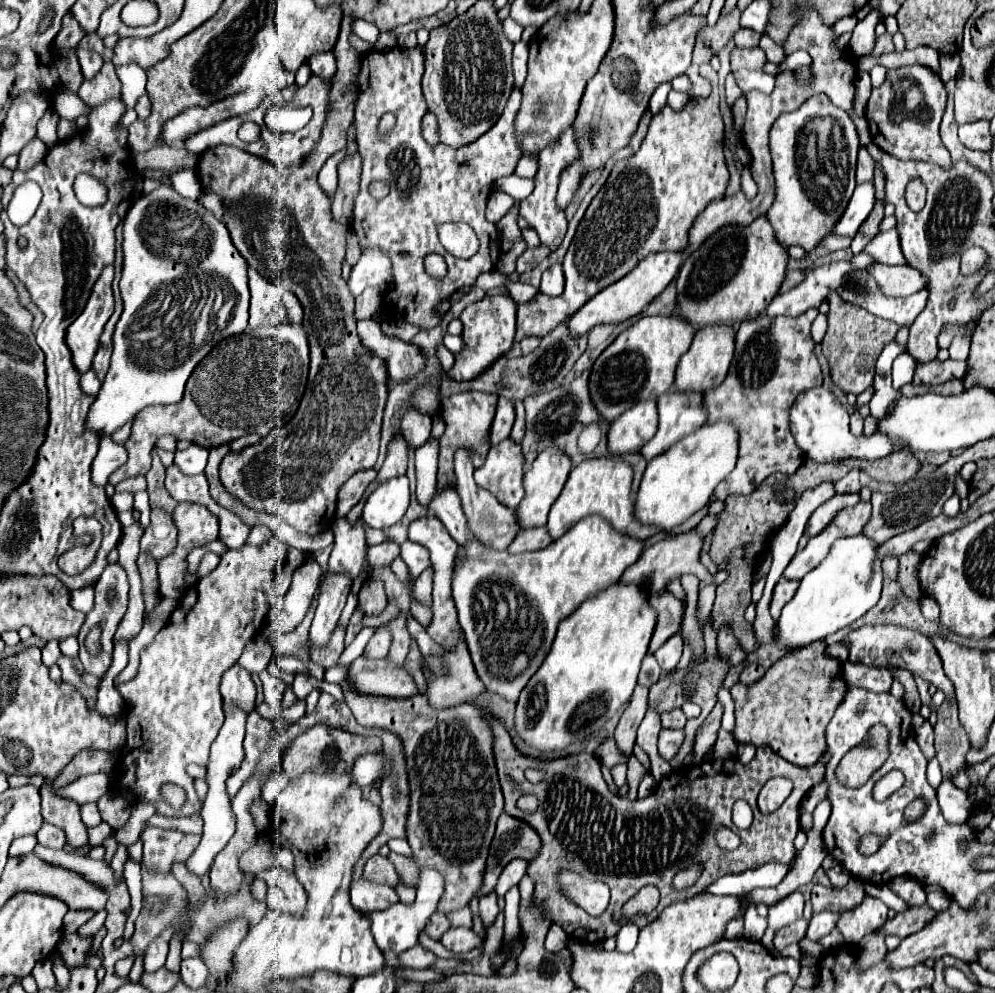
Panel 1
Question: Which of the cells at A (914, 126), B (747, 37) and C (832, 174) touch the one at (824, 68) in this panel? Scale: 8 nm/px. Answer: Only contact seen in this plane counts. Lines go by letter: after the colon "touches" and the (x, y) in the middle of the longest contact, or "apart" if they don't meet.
A: touches (868, 128)
B: apart
C: touches (845, 110)

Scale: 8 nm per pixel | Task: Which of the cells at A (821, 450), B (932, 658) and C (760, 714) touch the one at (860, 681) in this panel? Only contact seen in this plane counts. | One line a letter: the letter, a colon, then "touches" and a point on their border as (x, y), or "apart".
A: apart
B: touches (869, 664)
C: touches (843, 675)

